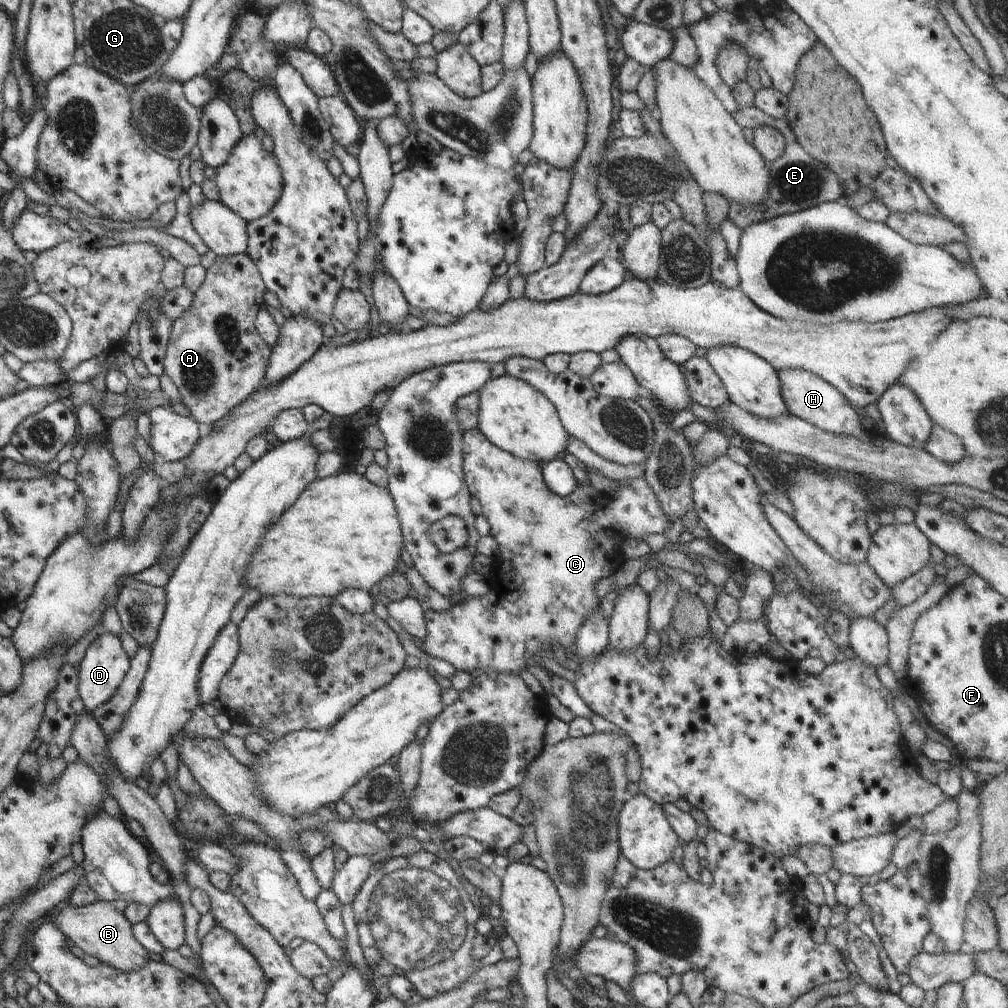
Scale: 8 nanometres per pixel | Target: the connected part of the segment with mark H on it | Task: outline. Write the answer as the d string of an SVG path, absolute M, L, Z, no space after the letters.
M784 369L777 371L781 384L782 398L787 412L797 416L822 430L842 436L857 438L859 441L870 440L872 433L862 428L855 408L850 407L847 398L838 392L829 382L808 371Z

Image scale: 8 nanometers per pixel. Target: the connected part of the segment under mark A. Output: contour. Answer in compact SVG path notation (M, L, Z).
M247 253L217 255L206 260L206 269L204 282L193 294L191 305L172 323L163 365L164 373L179 390L180 402L190 410L192 419L214 425L262 386L271 348L255 327L258 311L266 307L267 288L254 261Z

